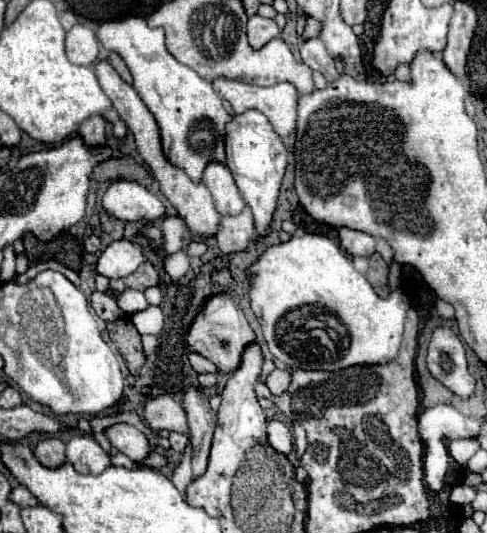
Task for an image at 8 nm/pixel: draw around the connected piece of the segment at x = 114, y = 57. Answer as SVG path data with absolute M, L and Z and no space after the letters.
M111 53L111 55L109 55L109 63L111 63L111 65L113 65L113 69L121 75L121 79L123 79L123 81L131 83L131 73L129 73L127 65L123 63L123 59L121 59L117 53Z

